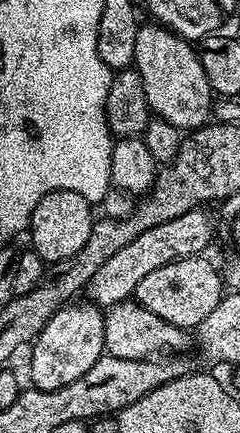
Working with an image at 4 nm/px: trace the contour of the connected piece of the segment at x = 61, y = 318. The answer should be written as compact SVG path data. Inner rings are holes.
M92 302L77 303L62 305L32 342L33 353L27 369L28 383L32 387L59 390L71 386L71 382L83 378L105 352L105 312Z

